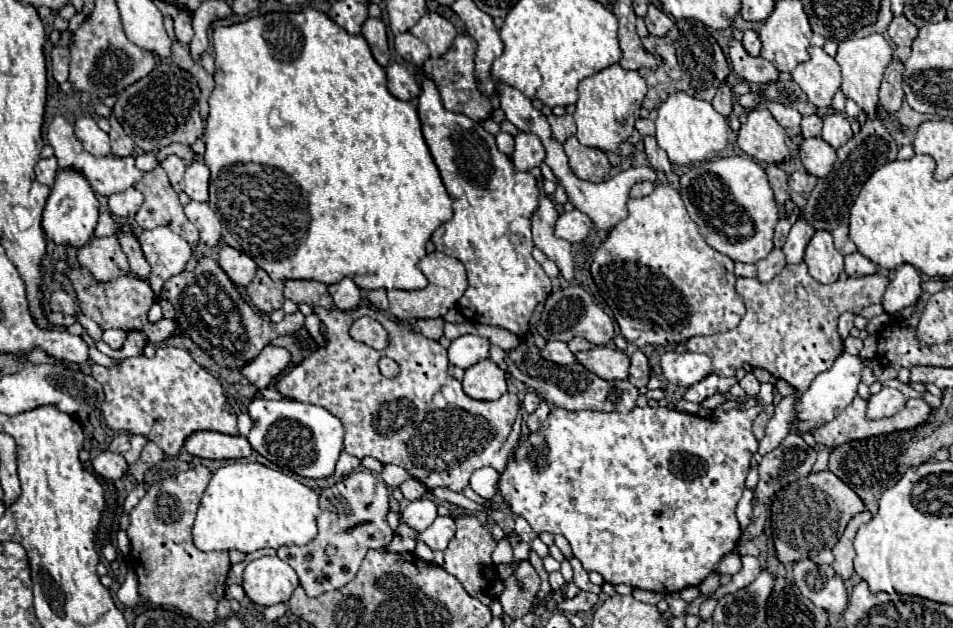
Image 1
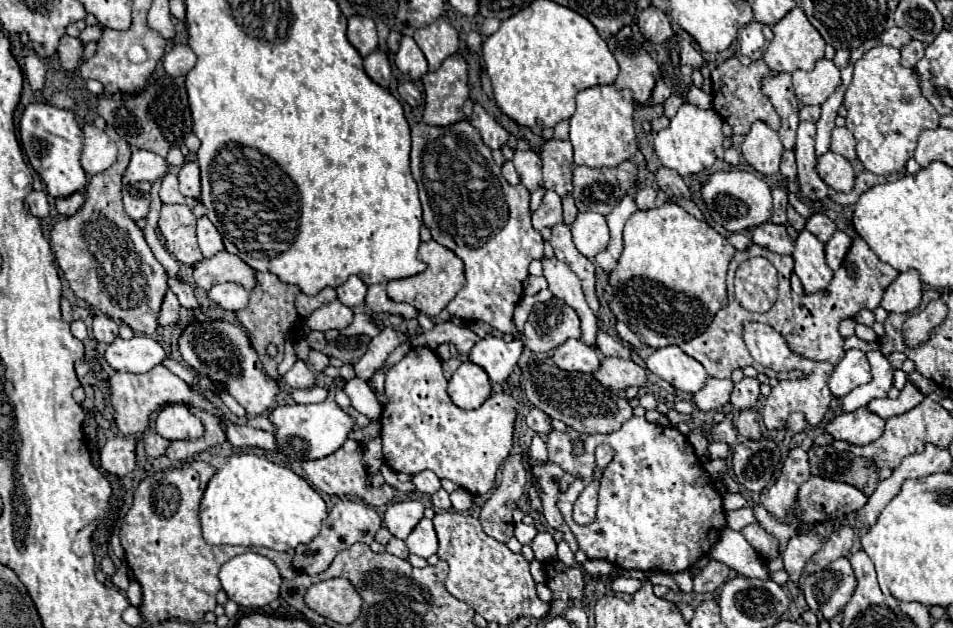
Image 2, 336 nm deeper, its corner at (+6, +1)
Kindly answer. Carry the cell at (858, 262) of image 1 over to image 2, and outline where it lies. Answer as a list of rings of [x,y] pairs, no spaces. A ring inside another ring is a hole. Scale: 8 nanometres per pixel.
[[[836,231],[834,237],[826,243],[826,263],[830,265],[832,271],[836,271],[842,265],[850,247],[852,247],[852,237],[846,235],[844,231]]]

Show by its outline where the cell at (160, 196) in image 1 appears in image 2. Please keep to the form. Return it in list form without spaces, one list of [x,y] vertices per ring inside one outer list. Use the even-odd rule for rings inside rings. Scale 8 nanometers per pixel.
[[[162,205],[158,229],[164,237],[164,247],[180,263],[192,267],[202,259],[196,243],[196,217],[186,205]]]

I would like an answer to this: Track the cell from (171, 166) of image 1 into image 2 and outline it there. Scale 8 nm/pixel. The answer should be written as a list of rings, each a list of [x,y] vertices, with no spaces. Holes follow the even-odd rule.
[[[174,173],[164,175],[162,187],[160,187],[160,199],[162,199],[162,203],[182,203],[182,205],[188,205],[188,207],[192,207],[196,203],[194,199],[184,197],[178,191],[178,177]]]

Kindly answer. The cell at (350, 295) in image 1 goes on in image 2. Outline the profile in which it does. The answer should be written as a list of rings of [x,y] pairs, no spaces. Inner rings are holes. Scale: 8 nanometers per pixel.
[[[352,275],[344,285],[340,285],[336,291],[338,291],[338,301],[346,307],[358,307],[364,303],[364,297],[366,297],[366,285],[356,277]]]

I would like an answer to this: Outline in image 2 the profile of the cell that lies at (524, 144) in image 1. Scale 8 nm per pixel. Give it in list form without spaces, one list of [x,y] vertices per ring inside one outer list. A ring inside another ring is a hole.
[[[516,151],[514,153],[514,165],[516,173],[520,175],[522,185],[526,185],[528,191],[534,191],[542,185],[542,169],[540,169],[540,157],[534,151]]]

